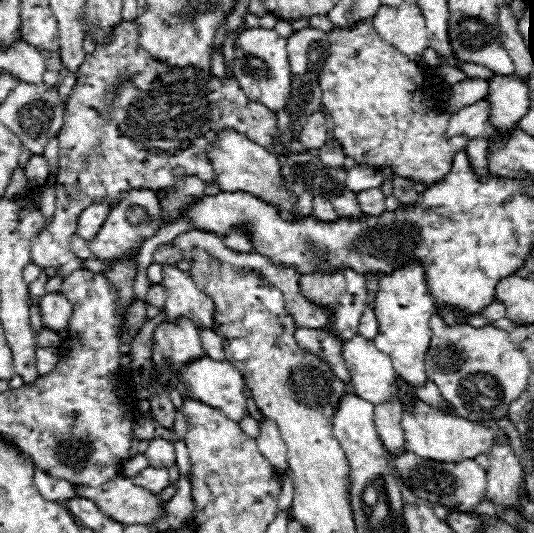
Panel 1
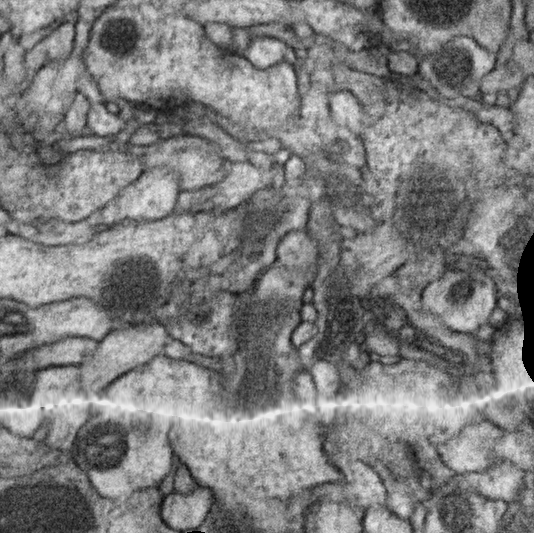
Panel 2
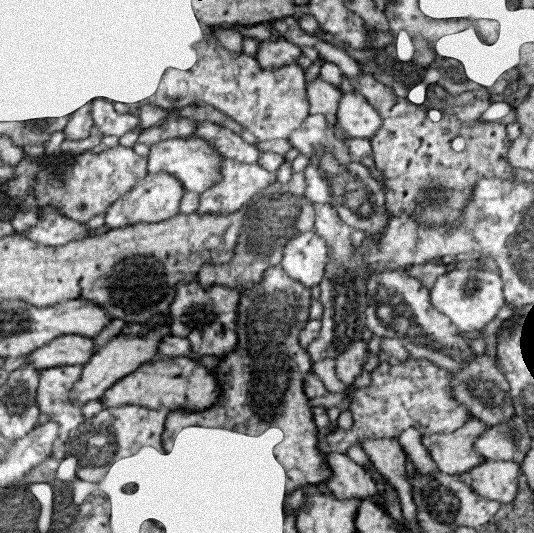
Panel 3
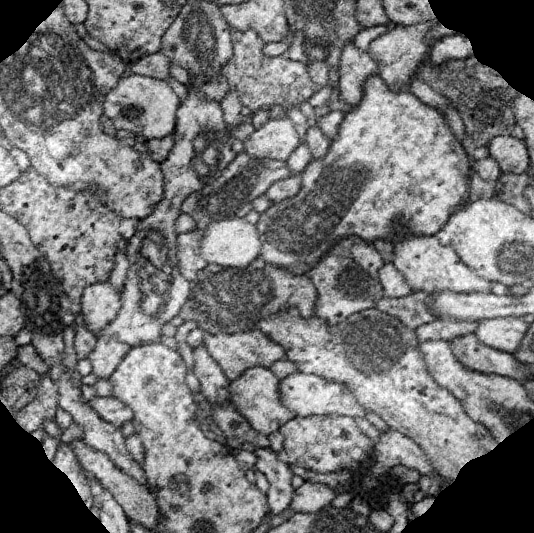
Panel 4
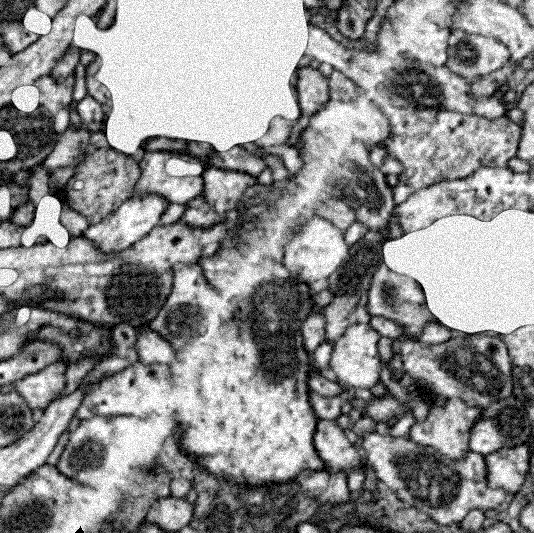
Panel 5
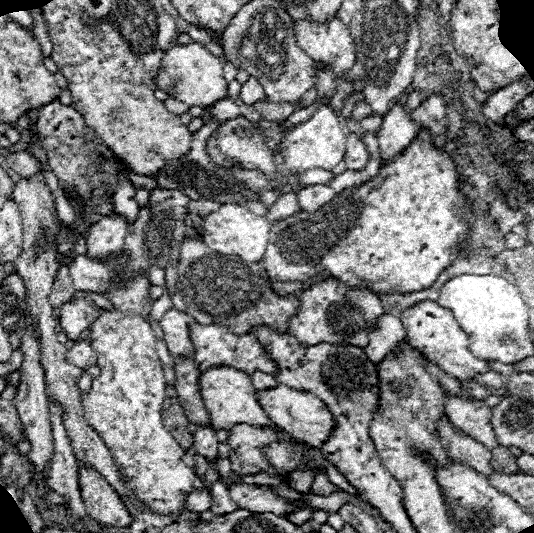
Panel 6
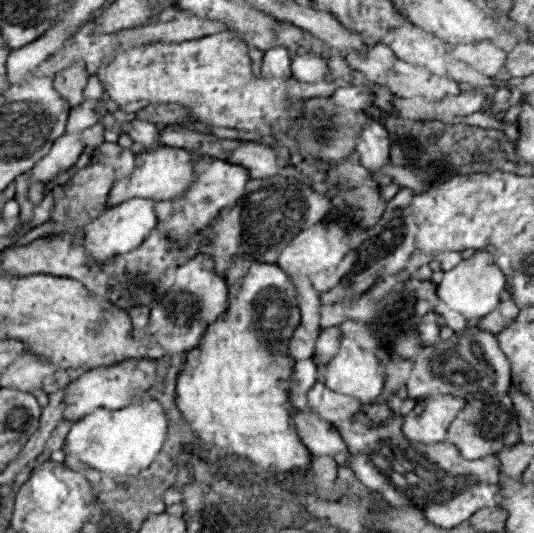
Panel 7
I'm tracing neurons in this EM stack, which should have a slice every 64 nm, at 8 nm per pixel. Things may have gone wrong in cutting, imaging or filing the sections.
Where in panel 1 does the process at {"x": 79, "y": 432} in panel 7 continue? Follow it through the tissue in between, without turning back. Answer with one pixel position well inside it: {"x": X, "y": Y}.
{"x": 479, "y": 369}

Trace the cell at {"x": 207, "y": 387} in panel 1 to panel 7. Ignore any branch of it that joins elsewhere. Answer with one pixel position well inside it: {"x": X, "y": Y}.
{"x": 123, "y": 228}

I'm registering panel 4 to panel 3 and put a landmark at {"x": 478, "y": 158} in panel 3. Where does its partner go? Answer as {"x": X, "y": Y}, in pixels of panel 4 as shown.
{"x": 40, "y": 198}

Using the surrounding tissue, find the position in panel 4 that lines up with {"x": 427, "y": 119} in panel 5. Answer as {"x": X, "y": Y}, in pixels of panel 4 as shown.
{"x": 58, "y": 260}

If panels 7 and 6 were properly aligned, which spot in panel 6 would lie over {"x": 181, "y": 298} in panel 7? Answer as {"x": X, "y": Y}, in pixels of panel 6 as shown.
{"x": 335, "y": 328}

